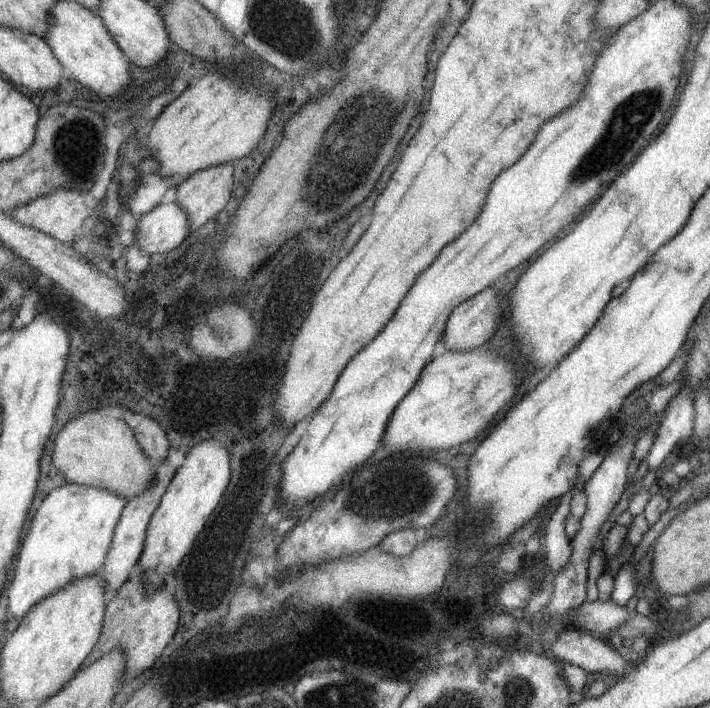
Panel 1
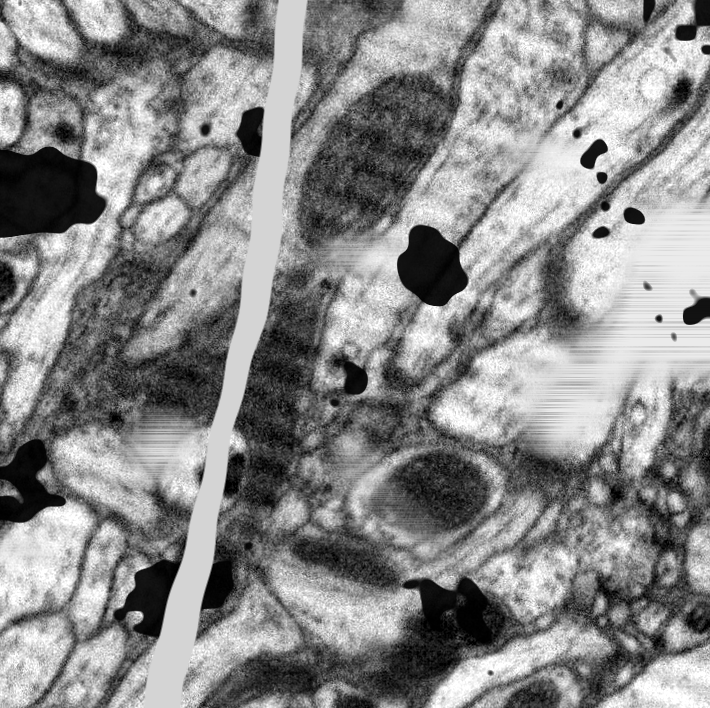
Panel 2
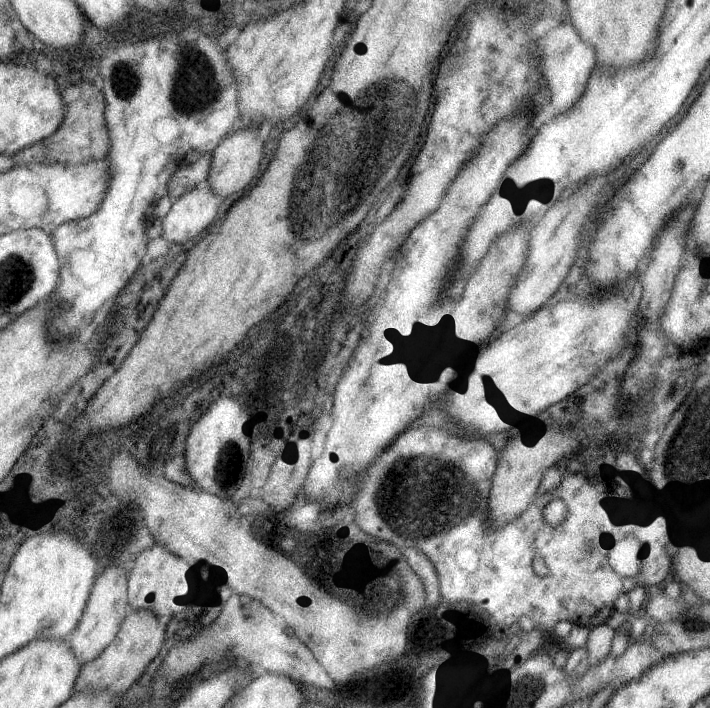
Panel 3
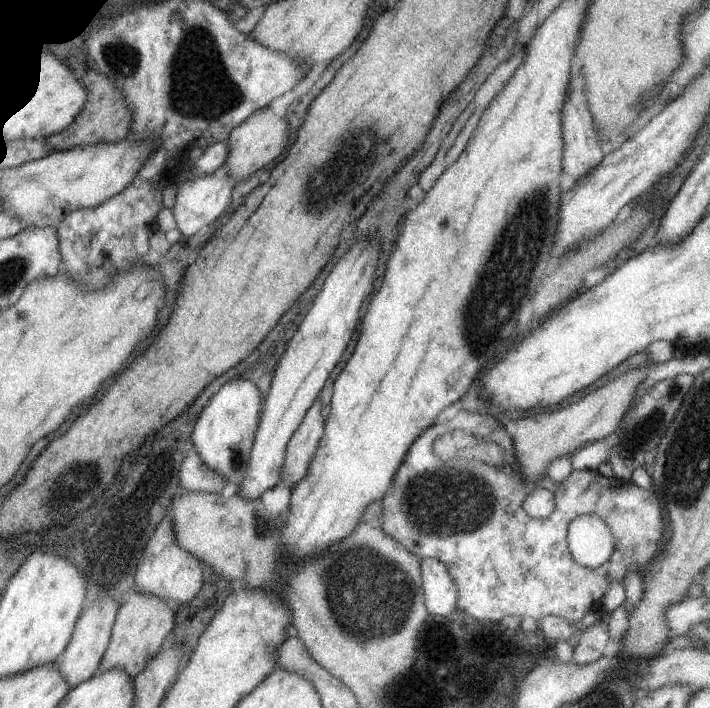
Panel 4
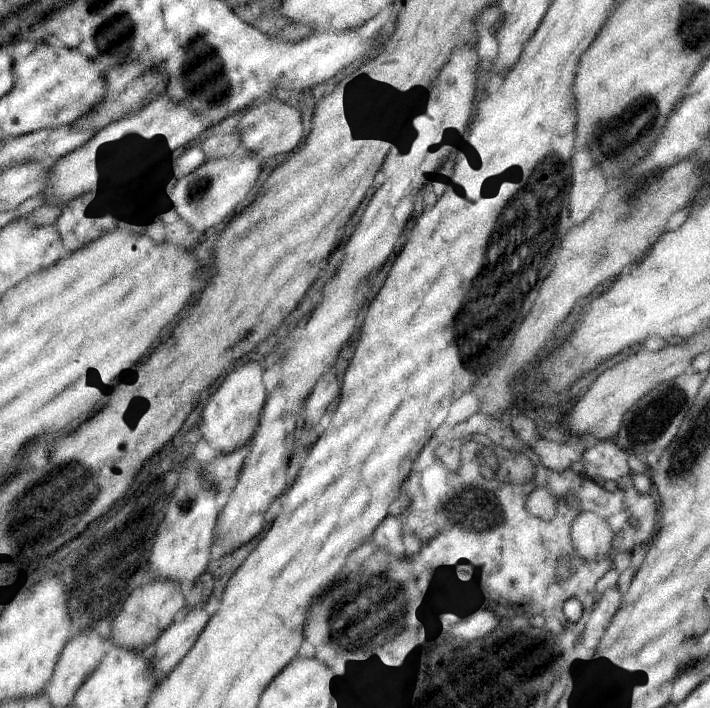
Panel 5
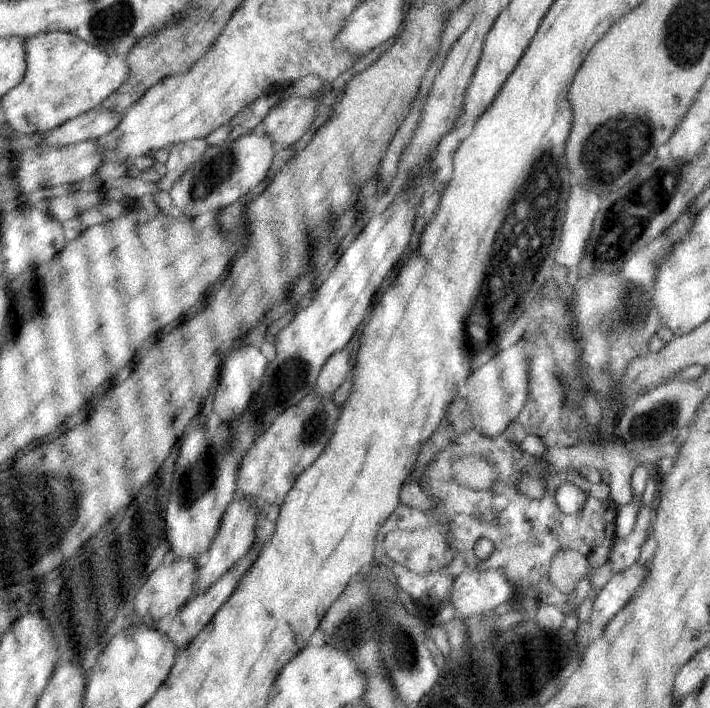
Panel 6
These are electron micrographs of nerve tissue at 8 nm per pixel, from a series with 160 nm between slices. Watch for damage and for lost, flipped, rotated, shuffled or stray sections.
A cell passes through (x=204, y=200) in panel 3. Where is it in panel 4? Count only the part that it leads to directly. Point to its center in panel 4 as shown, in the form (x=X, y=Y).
(x=199, y=201)

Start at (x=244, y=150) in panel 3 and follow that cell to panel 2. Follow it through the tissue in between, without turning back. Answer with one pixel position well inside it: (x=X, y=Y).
(x=203, y=170)

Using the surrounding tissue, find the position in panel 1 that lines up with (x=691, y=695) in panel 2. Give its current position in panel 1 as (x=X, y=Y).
(x=672, y=692)

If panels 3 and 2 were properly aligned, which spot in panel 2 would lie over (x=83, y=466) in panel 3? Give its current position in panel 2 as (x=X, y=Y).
(x=66, y=464)

